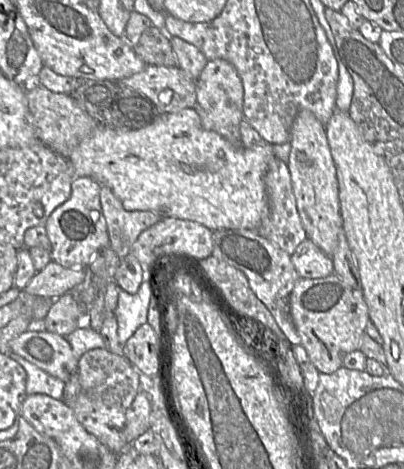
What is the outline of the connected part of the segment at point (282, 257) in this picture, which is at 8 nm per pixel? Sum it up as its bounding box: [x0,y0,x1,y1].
[212,229,301,345]

